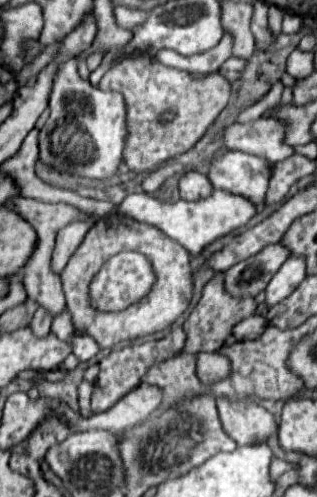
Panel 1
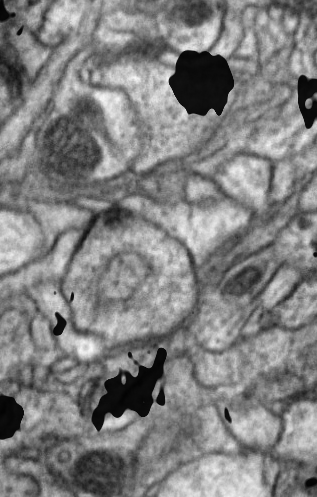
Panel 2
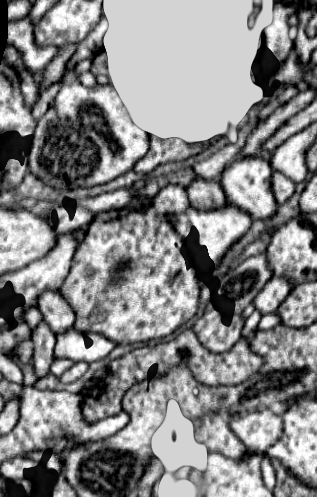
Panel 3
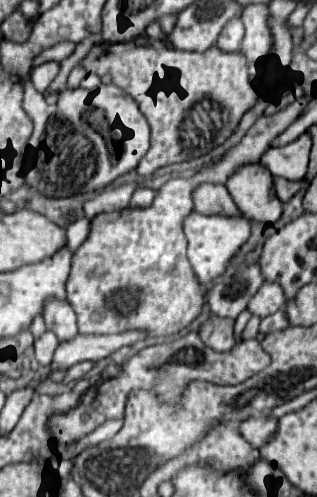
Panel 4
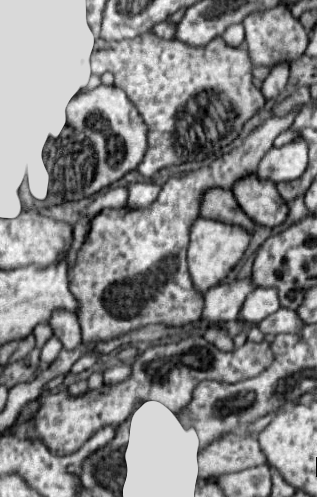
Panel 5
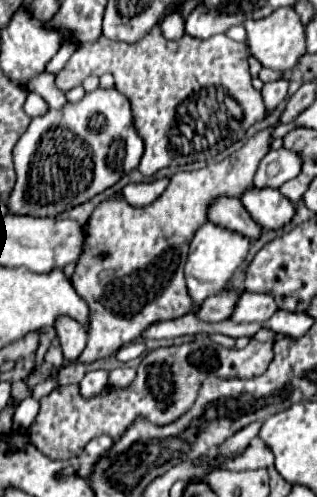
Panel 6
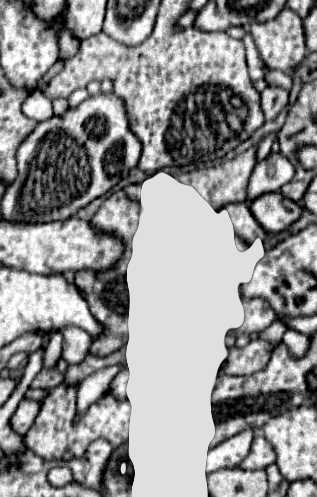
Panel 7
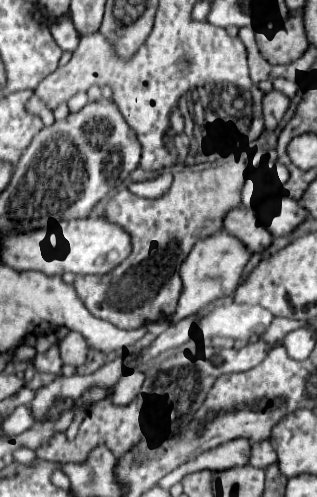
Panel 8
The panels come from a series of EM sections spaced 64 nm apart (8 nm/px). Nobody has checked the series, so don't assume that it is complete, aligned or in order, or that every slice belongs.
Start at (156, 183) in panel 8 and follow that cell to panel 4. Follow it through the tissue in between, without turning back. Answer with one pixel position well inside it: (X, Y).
(144, 197)

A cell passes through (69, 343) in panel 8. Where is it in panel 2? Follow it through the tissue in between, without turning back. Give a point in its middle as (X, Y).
(50, 301)

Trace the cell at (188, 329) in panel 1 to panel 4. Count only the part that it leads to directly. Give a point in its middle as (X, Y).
(218, 335)

